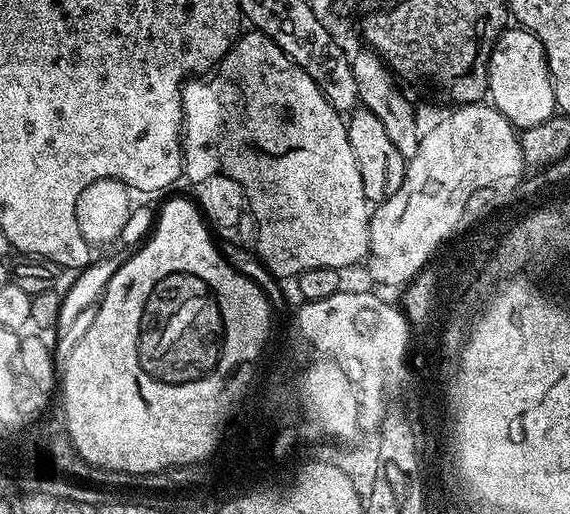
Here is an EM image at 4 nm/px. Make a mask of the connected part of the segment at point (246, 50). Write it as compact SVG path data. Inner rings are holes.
M249 29L238 38L233 48L225 55L224 59L217 64L215 70L208 77L194 77L181 89L181 153L183 156L183 175L190 184L201 180L202 176L211 175L213 172L224 171L229 175L236 176L248 187L249 195L252 196L253 208L257 210L259 219L291 219L287 221L287 227L279 229L279 253L265 253L267 257L265 268L278 280L292 280L301 275L307 269L335 269L344 272L345 267L353 267L356 263L364 264L369 258L369 242L371 241L371 229L369 218L371 216L371 204L367 193L363 193L363 177L359 177L359 164L355 162L355 153L351 149L351 141L347 137L347 123L336 109L325 99L325 94L271 41L260 31Z

